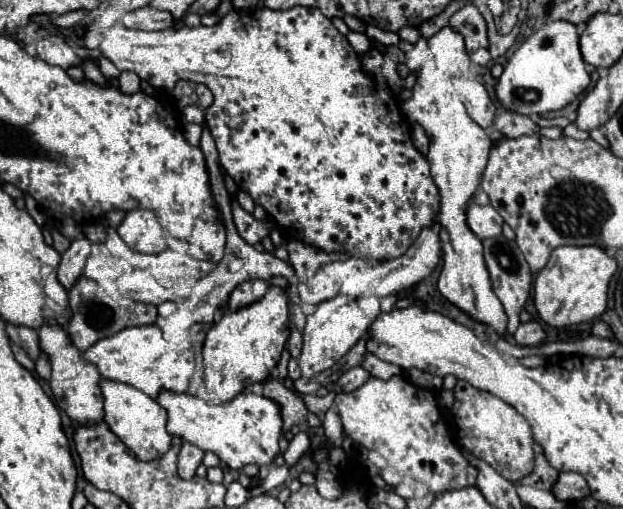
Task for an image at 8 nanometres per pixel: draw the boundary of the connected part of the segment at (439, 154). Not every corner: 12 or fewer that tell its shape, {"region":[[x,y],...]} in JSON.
{"region":[[458,31],[428,39],[402,113],[424,127],[440,191],[440,293],[506,337],[482,241],[466,223],[492,141],[452,77]]}

